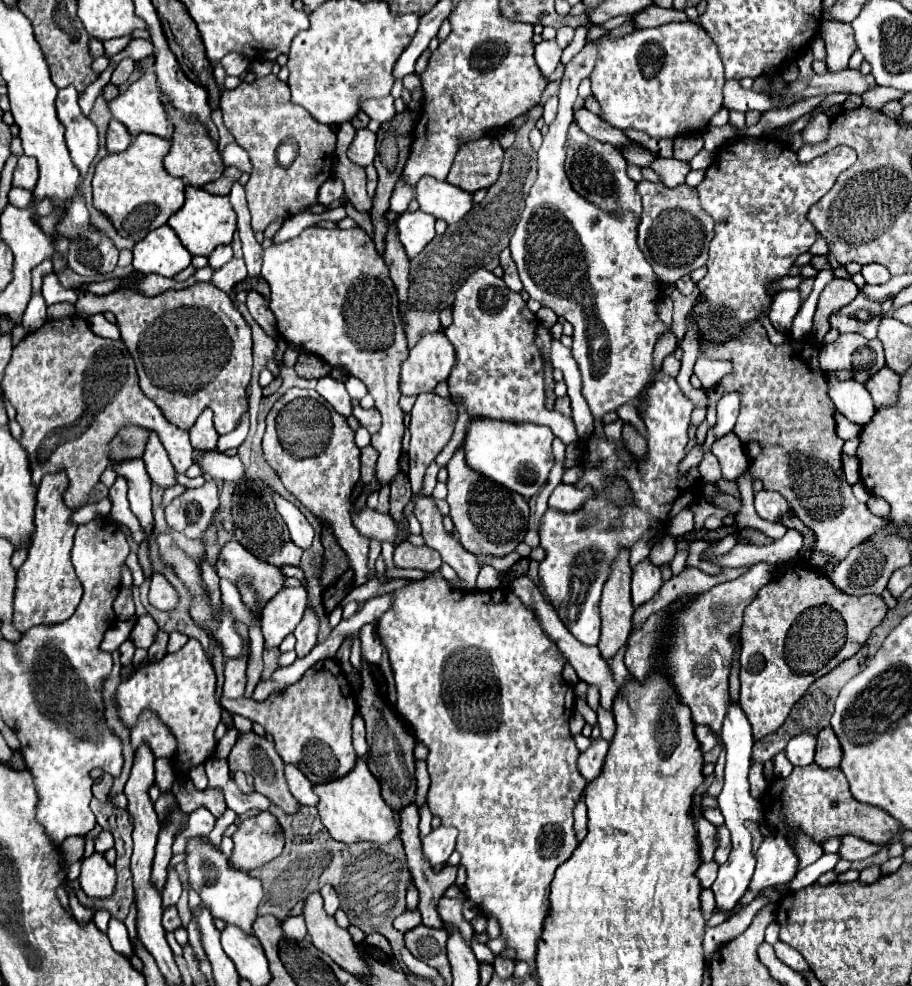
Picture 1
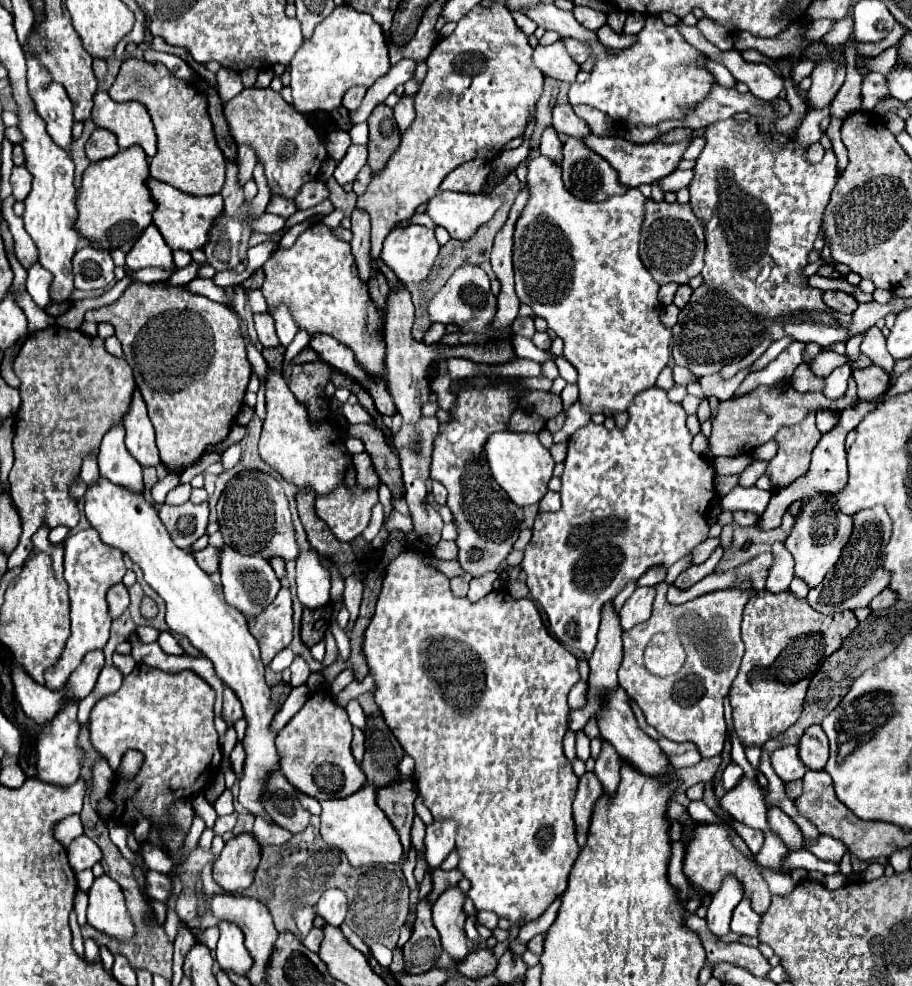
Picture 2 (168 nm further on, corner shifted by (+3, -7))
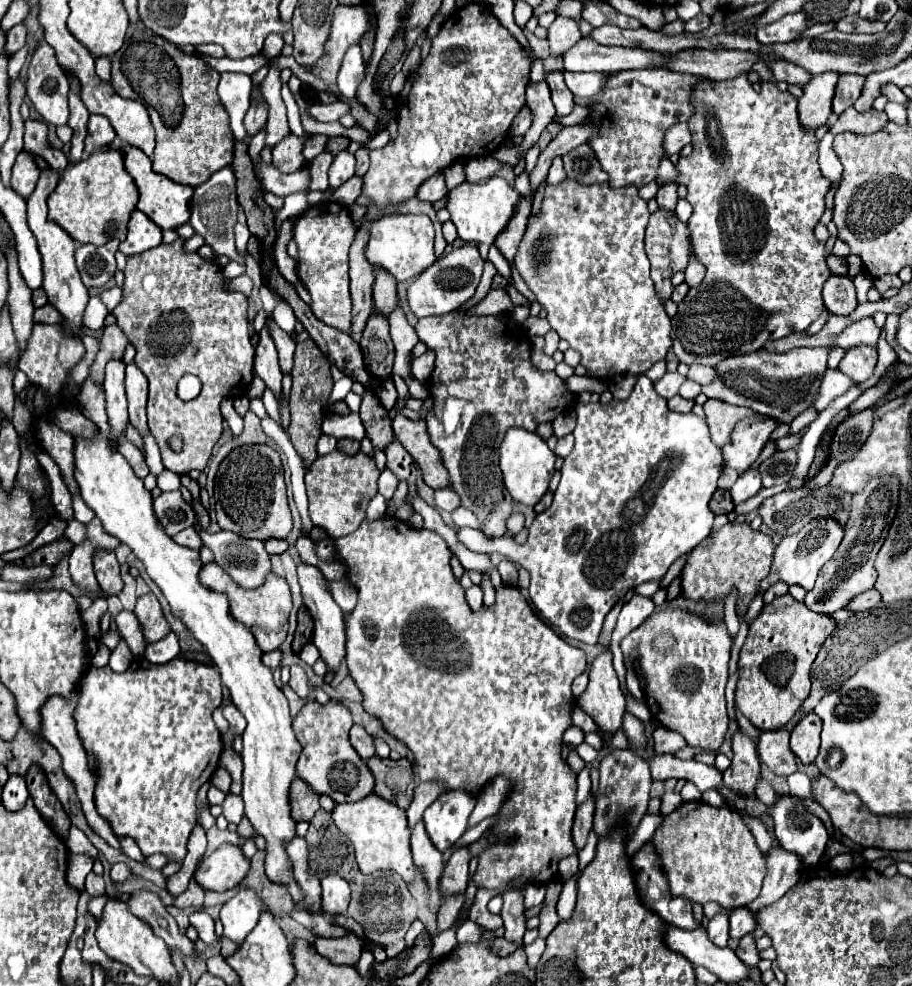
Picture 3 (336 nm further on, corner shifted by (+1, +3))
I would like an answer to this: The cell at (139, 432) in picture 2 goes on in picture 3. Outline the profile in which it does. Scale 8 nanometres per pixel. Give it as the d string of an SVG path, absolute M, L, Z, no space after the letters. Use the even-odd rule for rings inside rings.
M131 363L127 365L127 377L125 377L125 385L127 385L127 399L129 399L129 419L131 423L139 429L139 433L147 433L147 413L145 413L145 405L147 405L147 377L141 373L141 369Z

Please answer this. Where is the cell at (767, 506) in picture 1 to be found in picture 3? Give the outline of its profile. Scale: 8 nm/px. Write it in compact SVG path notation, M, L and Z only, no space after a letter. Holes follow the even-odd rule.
M751 467L749 471L745 471L745 473L739 475L739 479L735 481L735 485L733 485L729 491L731 491L733 503L739 505L739 503L747 501L749 497L753 497L761 487L763 487L763 485L761 485L759 469L757 469L757 467Z

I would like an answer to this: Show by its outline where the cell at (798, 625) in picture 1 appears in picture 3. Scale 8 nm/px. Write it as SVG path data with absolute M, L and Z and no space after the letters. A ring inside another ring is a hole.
M783 595L763 607L763 613L751 623L739 655L741 675L735 691L739 711L755 729L781 729L797 713L811 689L811 663L833 629L835 623L829 617L811 613L805 603L795 601L791 595Z

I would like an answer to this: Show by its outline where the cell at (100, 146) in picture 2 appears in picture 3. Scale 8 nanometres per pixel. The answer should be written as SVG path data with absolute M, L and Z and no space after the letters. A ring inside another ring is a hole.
M89 115L85 151L93 153L99 149L107 149L113 143L113 139L115 139L115 131L111 129L109 121L103 115Z

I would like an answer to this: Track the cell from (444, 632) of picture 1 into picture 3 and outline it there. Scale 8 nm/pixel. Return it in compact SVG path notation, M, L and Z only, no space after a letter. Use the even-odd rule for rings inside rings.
M383 515L377 519L365 519L357 531L353 531L347 537L333 539L333 549L337 553L337 559L347 565L347 577L357 587L357 605L355 609L345 615L345 631L347 631L347 667L349 675L353 677L355 685L359 687L363 695L363 709L375 717L383 729L395 737L397 741L405 743L409 751L413 753L413 771L419 777L419 781L443 781L447 785L447 791L467 791L467 793L479 793L485 783L489 783L497 775L505 775L513 781L513 789L499 813L501 823L495 825L491 831L497 835L513 839L511 843L499 841L487 851L479 855L479 867L473 875L477 887L487 889L505 889L507 881L515 877L523 877L523 881L551 881L557 877L557 863L563 857L577 855L577 849L571 841L571 825L575 815L575 791L577 791L577 775L571 773L571 767L561 759L561 737L565 729L571 725L571 708L574 707L576 698L572 693L571 685L577 675L581 675L587 667L585 653L569 643L565 643L549 625L545 625L529 607L525 597L519 593L517 587L503 585L497 589L497 603L489 609L483 607L481 611L473 613L465 601L465 589L455 581L449 559L451 551L441 535L427 529L411 529L407 523L399 521L395 515Z

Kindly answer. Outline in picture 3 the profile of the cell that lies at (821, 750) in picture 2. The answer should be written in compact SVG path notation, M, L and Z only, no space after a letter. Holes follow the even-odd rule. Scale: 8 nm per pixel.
M807 713L791 731L791 749L797 755L797 759L805 765L813 763L819 751L819 729L819 717L815 717L815 713Z

